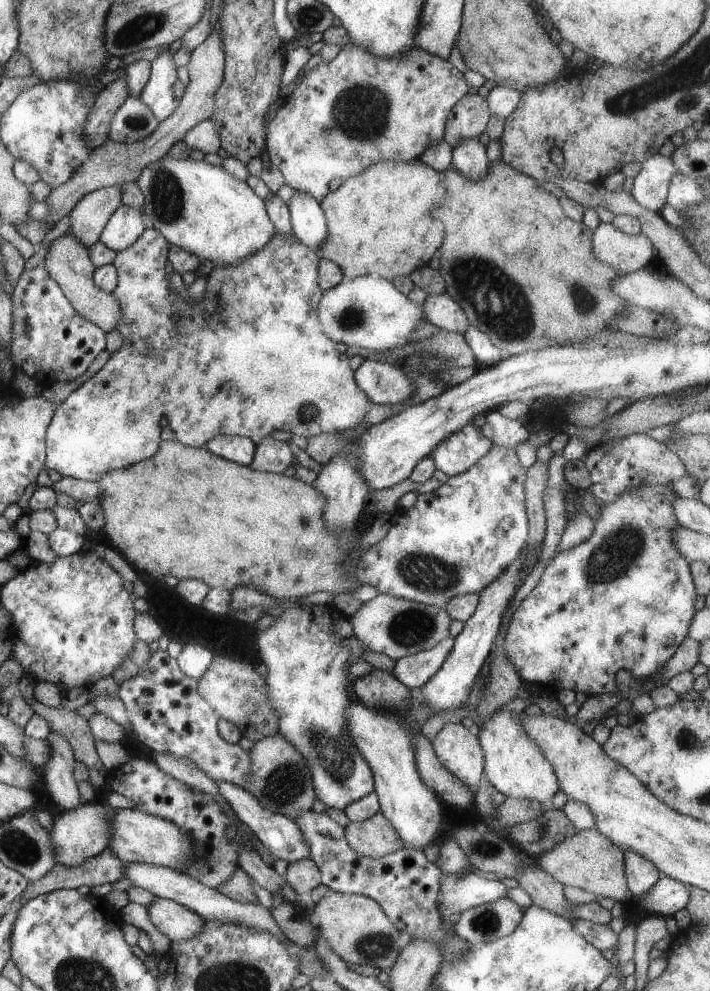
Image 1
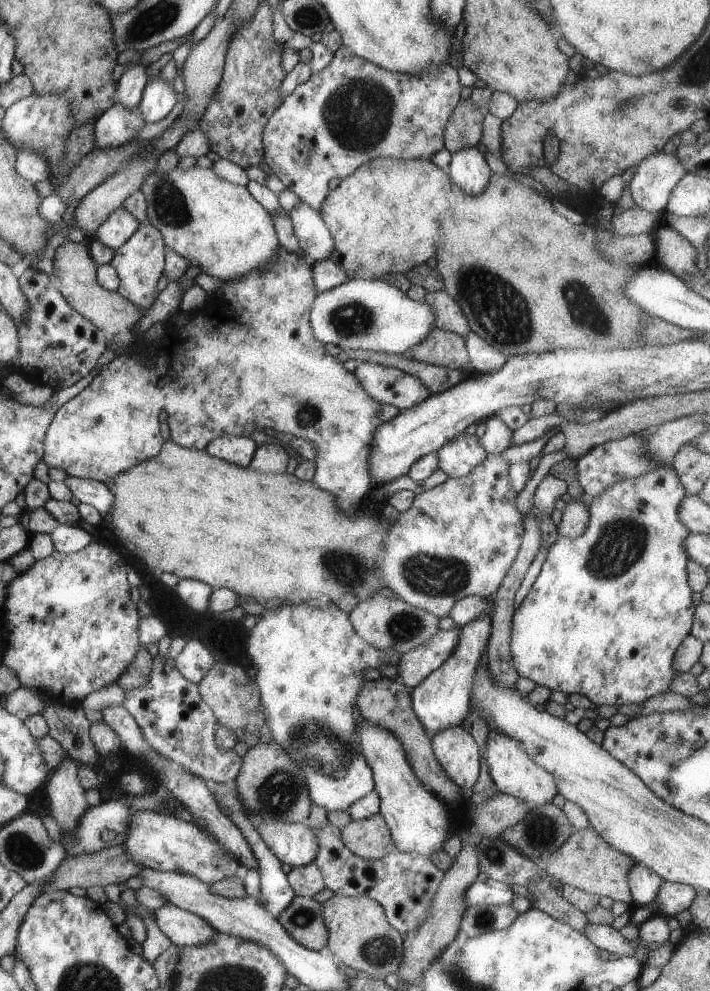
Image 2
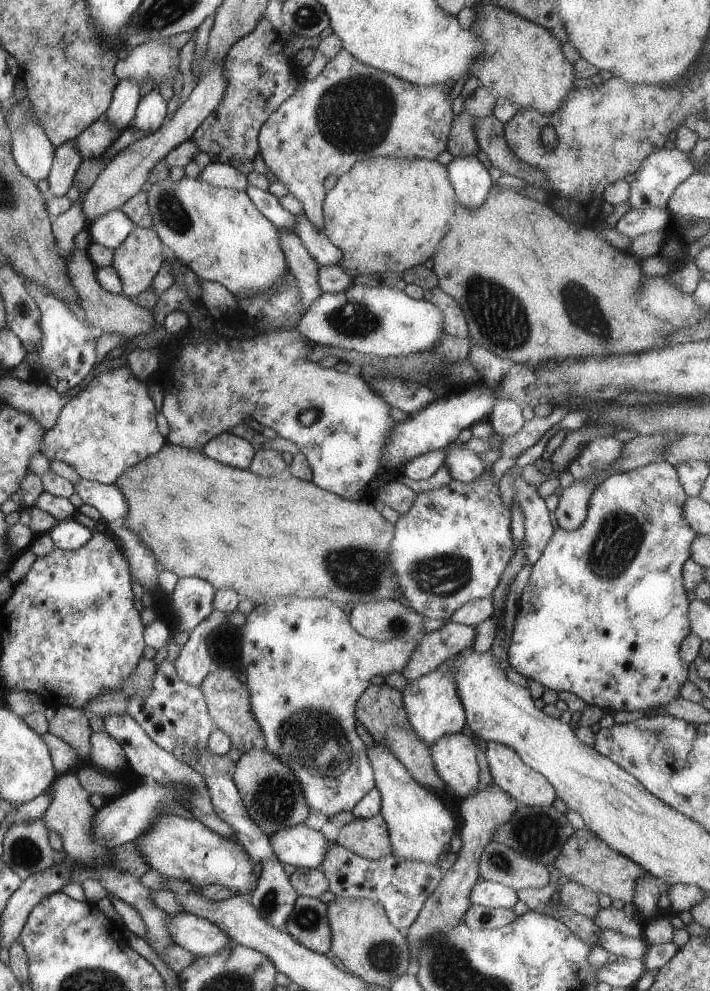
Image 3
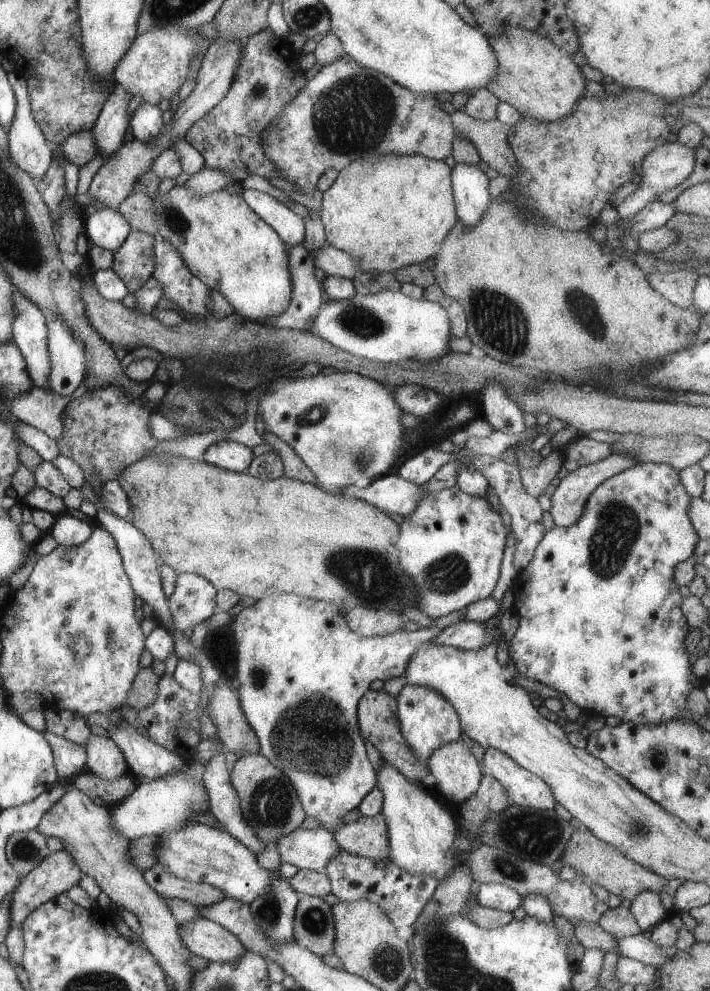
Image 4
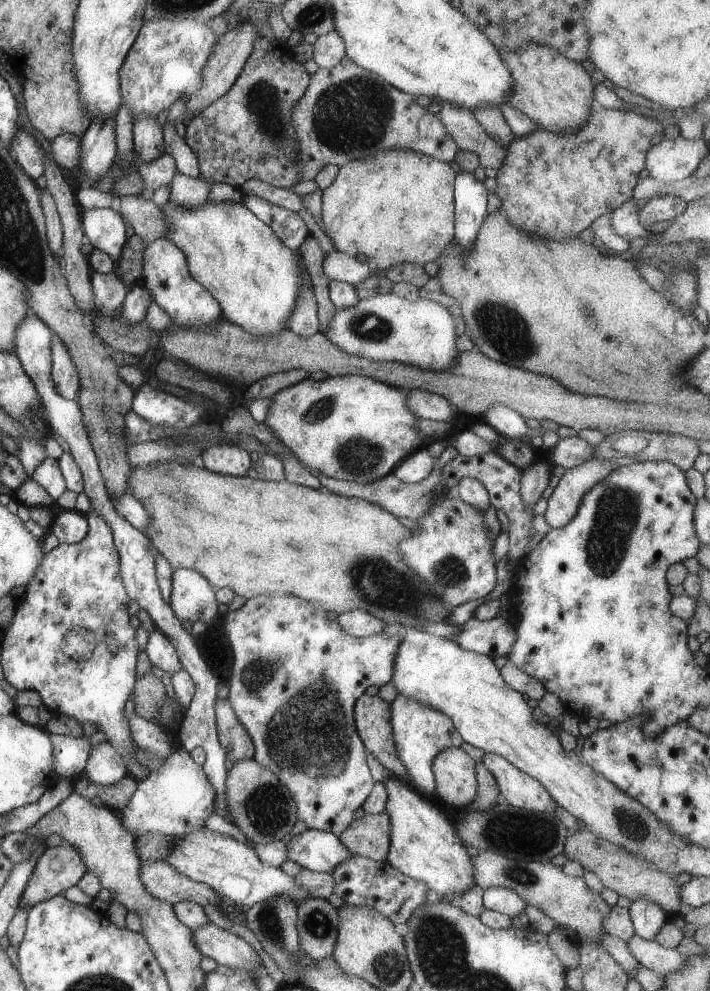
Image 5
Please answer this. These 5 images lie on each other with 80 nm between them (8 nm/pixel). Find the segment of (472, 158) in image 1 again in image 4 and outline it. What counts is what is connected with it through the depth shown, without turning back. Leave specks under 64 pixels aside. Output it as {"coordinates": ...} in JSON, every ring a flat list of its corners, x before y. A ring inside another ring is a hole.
{"coordinates":[[455,164,452,170,452,191,458,220,464,224,464,230,472,230,482,220,484,212,490,206,490,192,488,186,490,178,486,172,474,164]]}

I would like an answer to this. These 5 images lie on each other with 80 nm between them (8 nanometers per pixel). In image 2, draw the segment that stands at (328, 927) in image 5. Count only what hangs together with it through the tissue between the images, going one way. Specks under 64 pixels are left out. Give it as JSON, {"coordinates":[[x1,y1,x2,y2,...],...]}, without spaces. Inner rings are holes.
{"coordinates":[[295,897,277,920,301,946,312,951,320,951,327,946,328,932,322,920,322,904,314,898]]}

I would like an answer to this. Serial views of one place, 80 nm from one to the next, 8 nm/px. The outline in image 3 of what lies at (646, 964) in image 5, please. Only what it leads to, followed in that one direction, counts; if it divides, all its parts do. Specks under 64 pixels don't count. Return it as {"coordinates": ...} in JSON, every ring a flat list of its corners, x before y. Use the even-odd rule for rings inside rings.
{"coordinates":[[600,929,598,932,598,946,607,950,610,954,615,954,620,958,643,959,650,945,644,938,633,938,614,932,614,930]]}

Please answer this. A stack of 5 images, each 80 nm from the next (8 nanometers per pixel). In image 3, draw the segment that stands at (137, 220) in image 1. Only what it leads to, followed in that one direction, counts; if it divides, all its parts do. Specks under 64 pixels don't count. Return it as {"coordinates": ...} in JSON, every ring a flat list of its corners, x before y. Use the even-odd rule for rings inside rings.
{"coordinates":[[121,209,110,210,87,224,90,242,114,251,134,231,135,225]]}

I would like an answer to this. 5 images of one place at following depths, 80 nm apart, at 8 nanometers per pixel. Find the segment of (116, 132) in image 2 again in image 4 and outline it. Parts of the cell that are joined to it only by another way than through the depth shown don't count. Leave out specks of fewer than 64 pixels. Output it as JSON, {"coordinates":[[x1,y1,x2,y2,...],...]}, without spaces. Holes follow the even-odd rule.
{"coordinates":[[88,131,75,132,65,142,56,146,62,154,62,158,79,168,86,165,96,157,98,146,94,142,94,134]]}

